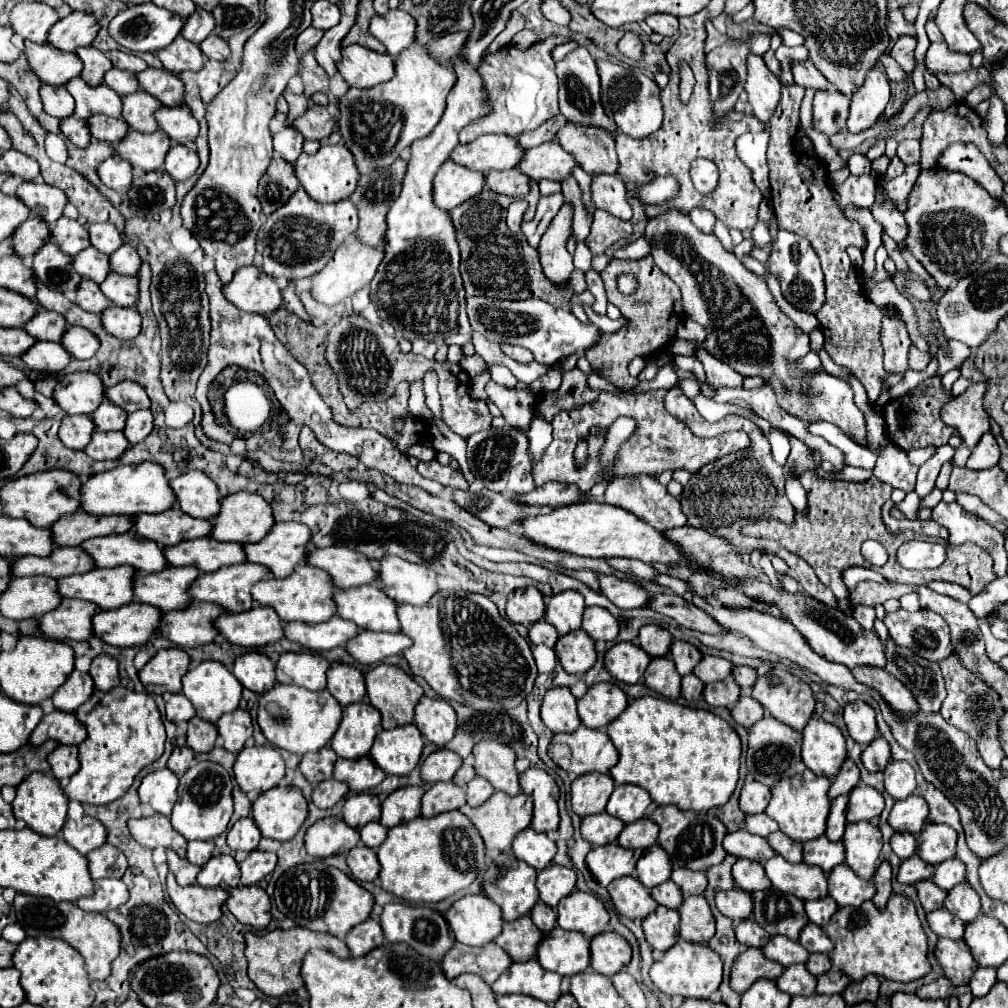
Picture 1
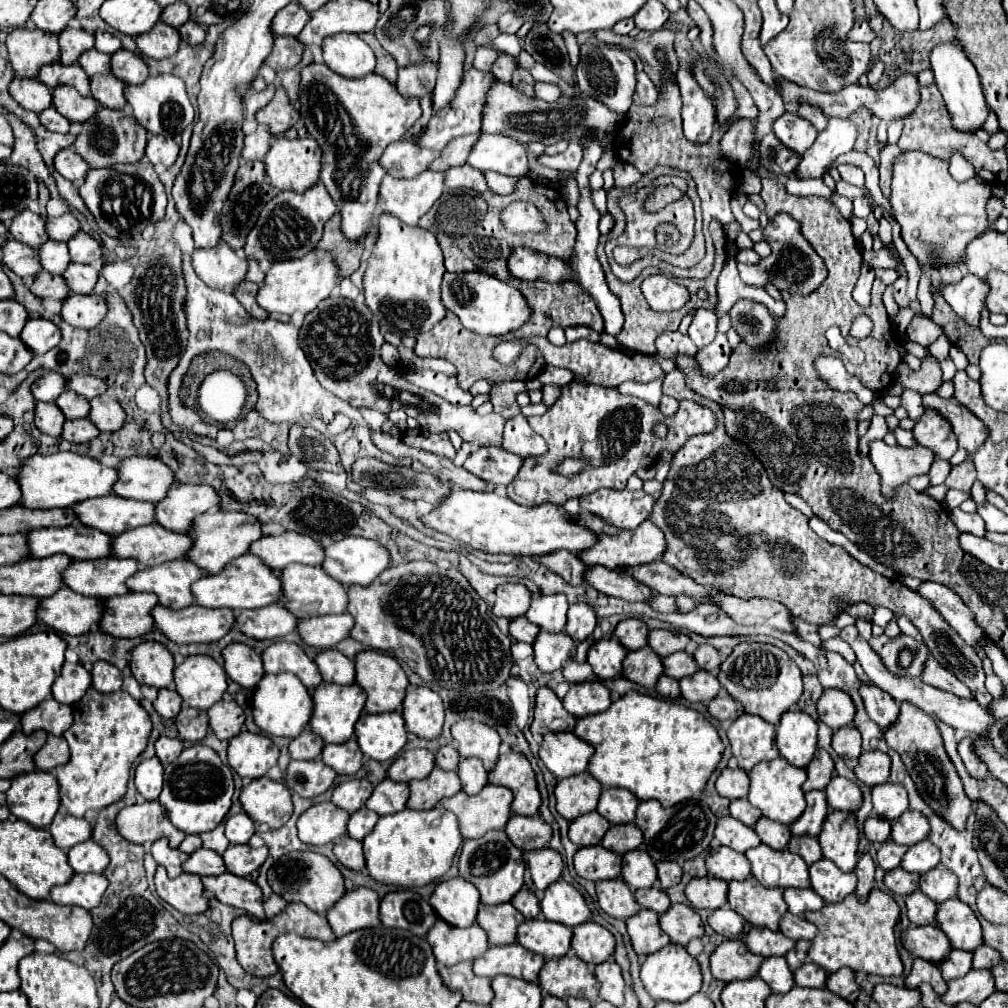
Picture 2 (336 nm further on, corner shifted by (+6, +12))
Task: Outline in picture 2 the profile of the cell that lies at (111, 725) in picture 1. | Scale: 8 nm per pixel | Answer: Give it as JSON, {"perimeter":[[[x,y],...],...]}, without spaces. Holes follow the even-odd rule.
{"perimeter":[[[93,688],[87,690],[87,694],[73,706],[73,726],[63,734],[69,748],[71,748],[71,760],[63,766],[57,766],[53,770],[57,782],[59,782],[59,794],[61,794],[61,804],[67,808],[69,814],[83,818],[87,810],[99,810],[103,806],[109,806],[117,800],[123,798],[127,790],[127,780],[129,780],[129,770],[135,762],[135,758],[145,750],[147,738],[151,734],[151,720],[145,708],[129,694],[123,690],[117,690],[113,694],[101,694]]]}

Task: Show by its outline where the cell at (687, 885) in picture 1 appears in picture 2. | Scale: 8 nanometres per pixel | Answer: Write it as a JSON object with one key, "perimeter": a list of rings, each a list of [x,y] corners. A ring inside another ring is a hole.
{"perimeter":[[[657,862],[657,870],[659,870],[659,882],[661,882],[663,890],[681,882],[683,870],[677,862]]]}

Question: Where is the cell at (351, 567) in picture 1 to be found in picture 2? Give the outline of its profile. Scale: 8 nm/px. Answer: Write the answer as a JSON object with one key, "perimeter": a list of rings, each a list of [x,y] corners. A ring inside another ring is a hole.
{"perimeter":[[[283,532],[279,536],[265,536],[261,542],[255,542],[249,550],[251,554],[257,554],[273,570],[283,570],[289,564],[309,564],[309,566],[321,566],[325,560],[323,546],[299,532]]]}

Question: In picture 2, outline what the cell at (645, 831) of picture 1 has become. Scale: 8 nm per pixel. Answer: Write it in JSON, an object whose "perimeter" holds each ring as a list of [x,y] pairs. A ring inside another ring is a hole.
{"perimeter":[[[631,822],[631,824],[611,826],[609,834],[605,834],[605,838],[601,840],[601,846],[605,846],[607,850],[613,850],[617,854],[625,854],[629,850],[635,850],[641,842],[643,842],[643,834]]]}

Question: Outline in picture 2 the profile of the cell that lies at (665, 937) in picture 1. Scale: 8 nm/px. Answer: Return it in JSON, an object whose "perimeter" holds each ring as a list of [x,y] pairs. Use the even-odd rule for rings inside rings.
{"perimeter":[[[641,910],[627,920],[627,932],[637,954],[651,954],[669,944],[667,934],[659,926],[659,916],[653,910]]]}

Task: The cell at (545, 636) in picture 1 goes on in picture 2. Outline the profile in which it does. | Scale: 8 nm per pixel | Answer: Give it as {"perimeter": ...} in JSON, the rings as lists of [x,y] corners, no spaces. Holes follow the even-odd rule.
{"perimeter":[[[519,616],[519,618],[511,620],[509,634],[511,634],[511,638],[515,638],[519,642],[533,644],[535,638],[537,638],[537,634],[539,634],[539,626],[535,626],[533,622],[529,622],[525,616]]]}

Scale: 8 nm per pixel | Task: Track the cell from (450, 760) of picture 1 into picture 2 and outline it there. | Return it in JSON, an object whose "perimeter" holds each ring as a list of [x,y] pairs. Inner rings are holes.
{"perimeter":[[[407,750],[387,770],[387,778],[397,782],[423,780],[435,768],[435,754],[429,750]]]}

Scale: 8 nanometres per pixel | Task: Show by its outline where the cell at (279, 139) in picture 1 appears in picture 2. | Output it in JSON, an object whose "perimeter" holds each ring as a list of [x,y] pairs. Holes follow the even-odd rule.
{"perimeter":[[[257,126],[253,134],[245,138],[245,148],[243,148],[243,160],[265,160],[269,148],[271,148],[273,134],[269,126]]]}

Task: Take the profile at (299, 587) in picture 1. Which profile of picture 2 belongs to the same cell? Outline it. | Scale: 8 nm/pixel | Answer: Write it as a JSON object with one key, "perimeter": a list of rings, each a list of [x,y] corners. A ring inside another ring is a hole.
{"perimeter":[[[243,554],[233,562],[233,566],[227,566],[221,574],[209,574],[201,580],[197,580],[193,586],[193,596],[197,604],[207,608],[231,608],[231,610],[247,610],[247,608],[263,608],[273,602],[279,602],[283,594],[281,578],[275,574],[273,568],[269,568],[259,556],[255,554]]]}

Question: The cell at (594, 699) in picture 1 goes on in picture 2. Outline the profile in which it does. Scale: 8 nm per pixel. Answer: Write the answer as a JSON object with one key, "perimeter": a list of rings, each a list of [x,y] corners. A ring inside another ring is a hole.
{"perimeter":[[[599,680],[573,684],[571,690],[567,692],[567,696],[563,698],[565,710],[571,712],[575,718],[603,712],[609,708],[609,704],[611,704],[611,692]]]}

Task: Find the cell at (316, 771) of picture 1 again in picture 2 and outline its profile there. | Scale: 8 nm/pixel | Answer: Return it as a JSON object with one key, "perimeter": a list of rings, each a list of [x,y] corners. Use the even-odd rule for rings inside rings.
{"perimeter":[[[303,730],[301,736],[291,740],[289,752],[293,760],[315,760],[321,756],[323,744],[323,738],[317,736],[313,730]]]}

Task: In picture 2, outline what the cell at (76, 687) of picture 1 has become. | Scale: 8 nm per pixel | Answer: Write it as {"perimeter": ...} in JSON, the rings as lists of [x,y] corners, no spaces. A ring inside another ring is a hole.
{"perimeter":[[[65,662],[61,674],[57,676],[57,682],[53,684],[53,698],[61,704],[71,706],[85,696],[89,686],[91,686],[91,674],[83,668],[83,664]]]}

